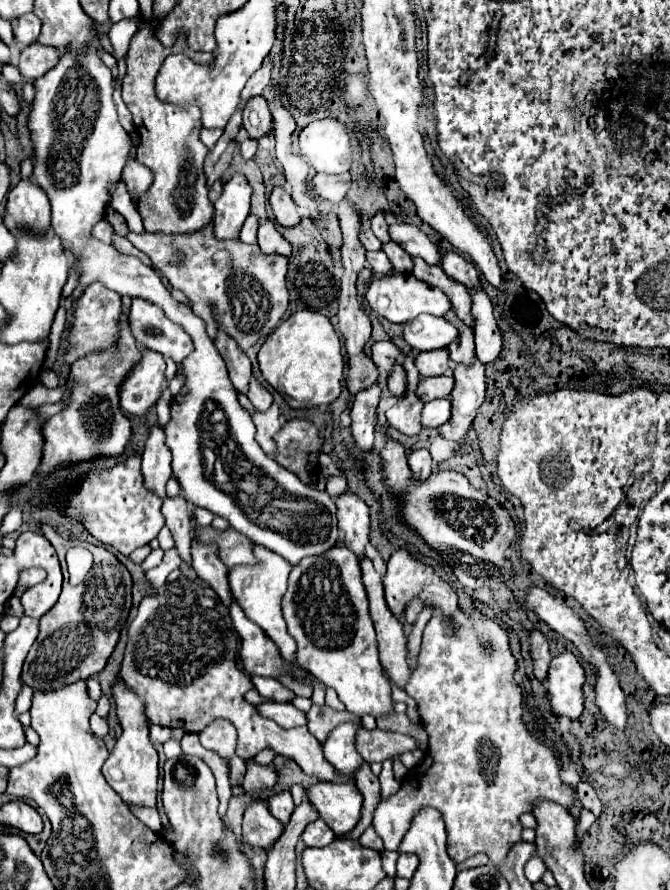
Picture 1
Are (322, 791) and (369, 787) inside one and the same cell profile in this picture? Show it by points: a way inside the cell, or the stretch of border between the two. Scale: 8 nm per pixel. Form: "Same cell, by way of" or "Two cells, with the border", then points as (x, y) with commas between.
Two cells, with the border (345, 835), (351, 832), (361, 819), (361, 810), (364, 798), (361, 792), (359, 792), (359, 789), (356, 787), (356, 785)

